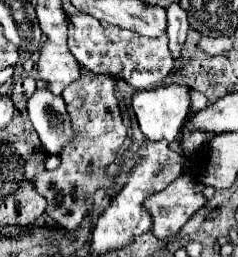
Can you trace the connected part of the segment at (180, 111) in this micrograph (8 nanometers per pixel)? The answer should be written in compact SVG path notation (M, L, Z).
M168 84L136 92L132 108L142 134L148 140L172 142L190 112L190 88L186 84Z

